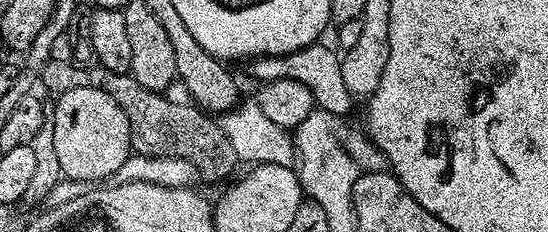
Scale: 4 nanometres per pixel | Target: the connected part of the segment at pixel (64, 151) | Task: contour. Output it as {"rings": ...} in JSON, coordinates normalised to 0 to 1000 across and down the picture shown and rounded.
{"rings":[[[137,375],[137,392],[115,392],[102,405],[99,435],[104,440],[93,453],[93,500],[113,767],[164,789],[212,767],[217,720],[224,720],[239,668],[235,534],[232,496],[224,496],[224,461],[217,461],[195,392],[181,392],[173,375]]]}

